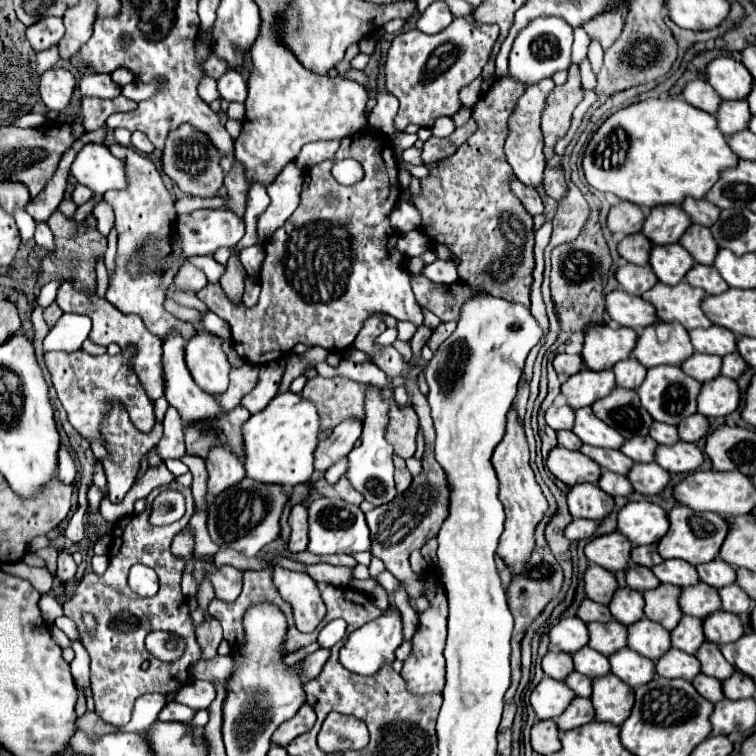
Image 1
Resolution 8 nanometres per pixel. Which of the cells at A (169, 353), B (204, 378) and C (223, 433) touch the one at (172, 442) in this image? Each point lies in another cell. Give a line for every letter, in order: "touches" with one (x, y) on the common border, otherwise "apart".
A: touches (178, 413)
B: apart
C: touches (184, 439)

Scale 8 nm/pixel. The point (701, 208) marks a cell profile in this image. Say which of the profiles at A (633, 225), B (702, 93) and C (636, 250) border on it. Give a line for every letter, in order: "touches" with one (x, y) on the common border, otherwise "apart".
A: apart
B: apart
C: apart

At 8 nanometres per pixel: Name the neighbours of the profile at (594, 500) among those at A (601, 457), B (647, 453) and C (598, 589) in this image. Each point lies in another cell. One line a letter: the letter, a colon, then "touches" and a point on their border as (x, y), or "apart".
A: apart
B: apart
C: apart

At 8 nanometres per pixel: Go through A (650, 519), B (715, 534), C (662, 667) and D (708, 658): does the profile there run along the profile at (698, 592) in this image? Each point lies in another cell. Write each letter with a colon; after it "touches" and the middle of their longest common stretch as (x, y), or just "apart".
A: apart
B: apart
C: apart
D: apart

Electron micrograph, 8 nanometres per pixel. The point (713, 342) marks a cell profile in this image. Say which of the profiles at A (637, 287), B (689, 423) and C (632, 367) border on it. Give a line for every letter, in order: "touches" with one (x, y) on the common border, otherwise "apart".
A: apart
B: apart
C: apart

